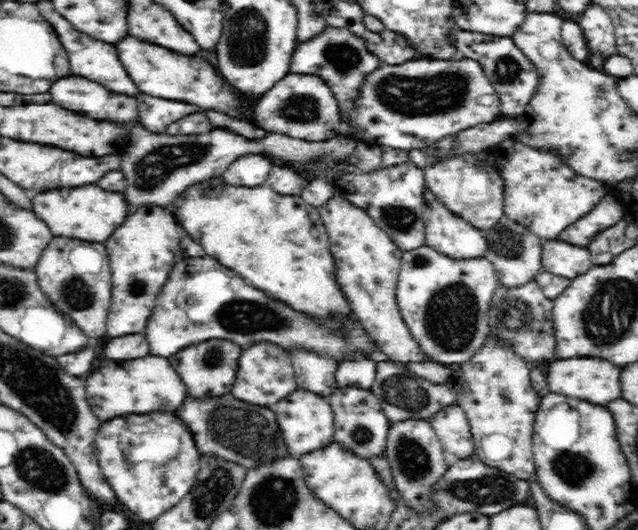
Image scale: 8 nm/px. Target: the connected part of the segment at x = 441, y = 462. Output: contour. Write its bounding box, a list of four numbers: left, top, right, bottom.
[383,418,449,512]

